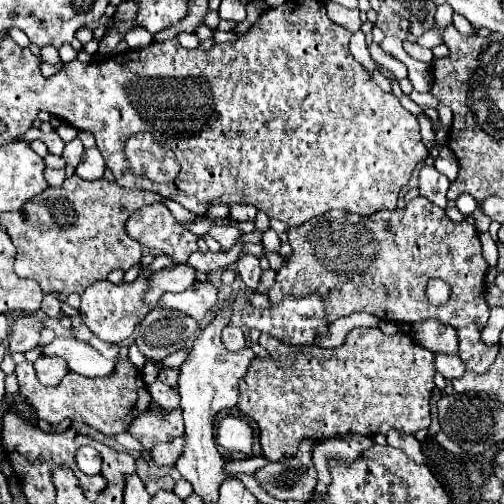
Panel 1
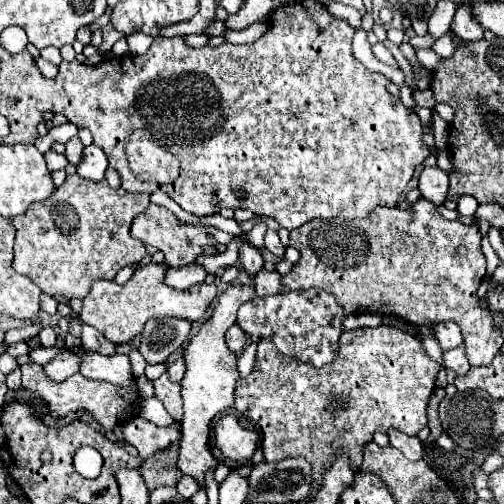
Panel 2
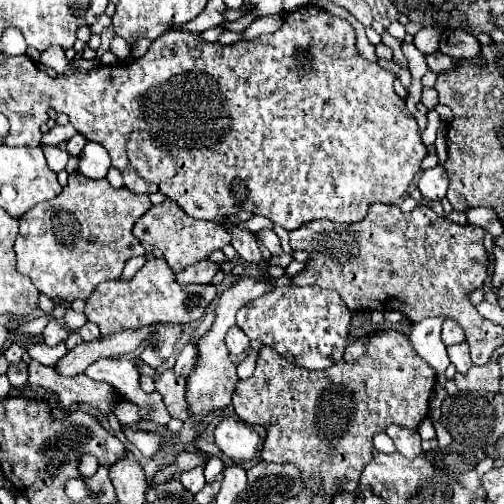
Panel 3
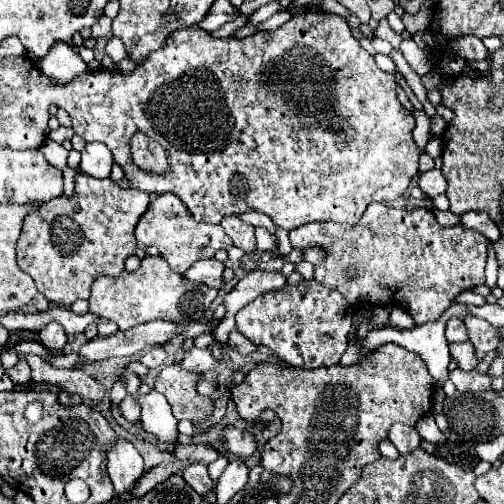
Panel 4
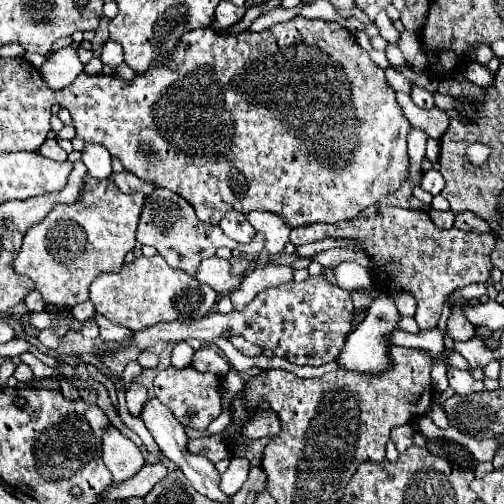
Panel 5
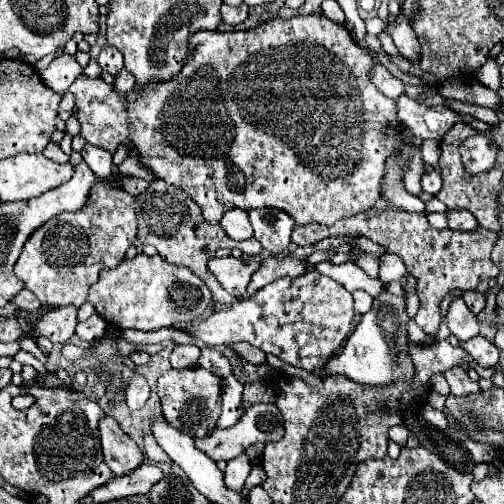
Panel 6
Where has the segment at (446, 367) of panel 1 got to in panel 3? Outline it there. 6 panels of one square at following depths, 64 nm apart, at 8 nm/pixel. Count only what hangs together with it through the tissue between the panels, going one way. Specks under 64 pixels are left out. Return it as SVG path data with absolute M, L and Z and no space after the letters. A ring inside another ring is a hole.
M468 342L450 346L450 348L448 348L448 356L450 356L450 362L456 366L456 370L458 370L460 374L468 372L468 368L472 366L472 360L470 360L470 356L468 356Z

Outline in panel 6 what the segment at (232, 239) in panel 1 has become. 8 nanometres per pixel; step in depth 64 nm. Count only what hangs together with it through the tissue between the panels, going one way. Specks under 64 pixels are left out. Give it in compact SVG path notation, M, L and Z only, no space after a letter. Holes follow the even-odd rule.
M154 180L152 186L136 198L136 214L138 214L138 242L140 244L154 246L168 264L190 268L198 278L202 278L208 284L208 288L214 294L214 302L232 304L236 300L234 296L224 292L224 288L216 282L216 278L212 278L206 262L214 258L218 248L240 248L244 256L256 256L262 252L262 246L256 238L250 238L246 242L230 240L226 232L222 230L222 226L210 224L202 218L200 208L188 198L188 194L184 194L176 186L168 186L162 180Z

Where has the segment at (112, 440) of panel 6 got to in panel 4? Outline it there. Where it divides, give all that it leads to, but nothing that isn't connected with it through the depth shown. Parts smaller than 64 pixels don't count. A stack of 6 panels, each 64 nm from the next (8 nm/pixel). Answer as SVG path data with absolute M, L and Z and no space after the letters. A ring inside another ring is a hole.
M118 438L112 452L108 452L108 474L118 498L132 500L132 488L144 474L144 462L138 450L124 438Z

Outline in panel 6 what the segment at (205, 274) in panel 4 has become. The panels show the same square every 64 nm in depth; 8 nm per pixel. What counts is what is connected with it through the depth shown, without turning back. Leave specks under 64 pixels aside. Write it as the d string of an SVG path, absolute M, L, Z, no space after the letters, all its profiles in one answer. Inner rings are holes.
M234 256L212 258L208 260L208 268L224 290L228 290L232 296L244 296L252 274L258 270L258 260L250 260L244 264Z

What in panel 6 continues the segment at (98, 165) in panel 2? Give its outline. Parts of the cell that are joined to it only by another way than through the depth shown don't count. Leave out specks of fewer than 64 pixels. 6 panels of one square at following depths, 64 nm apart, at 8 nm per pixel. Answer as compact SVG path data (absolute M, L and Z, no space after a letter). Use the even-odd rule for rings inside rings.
M86 144L82 148L82 158L98 178L112 176L112 154L108 150Z

